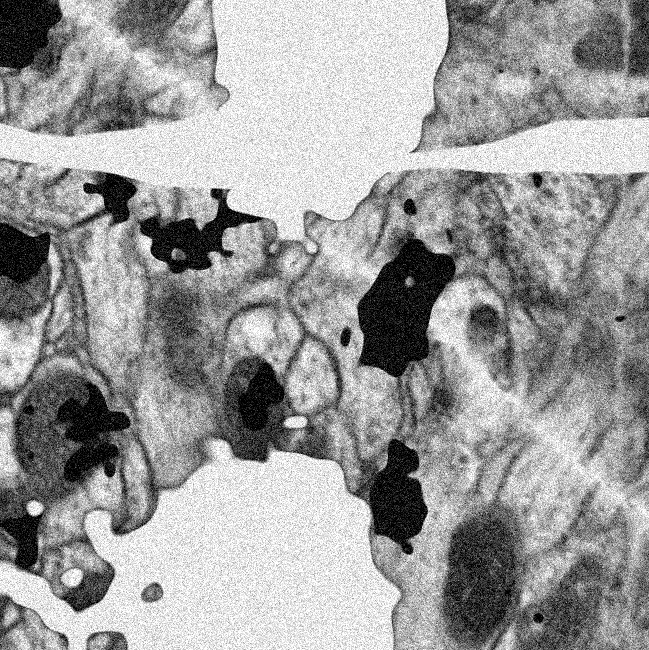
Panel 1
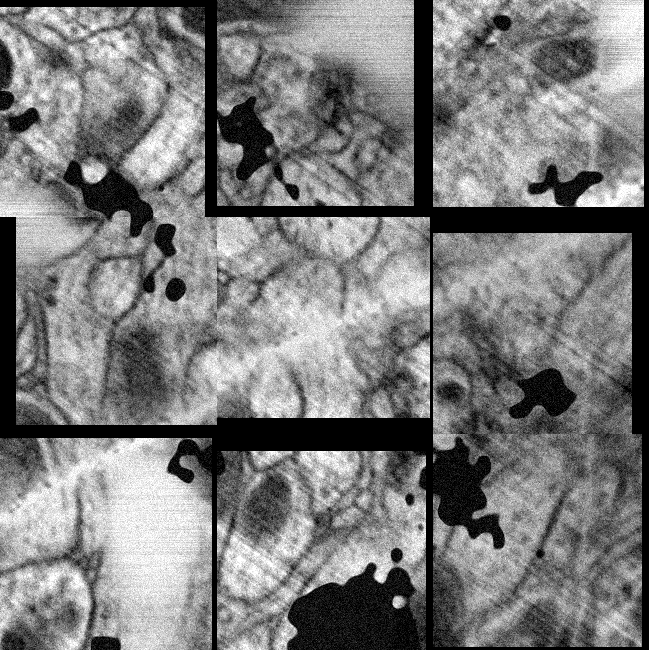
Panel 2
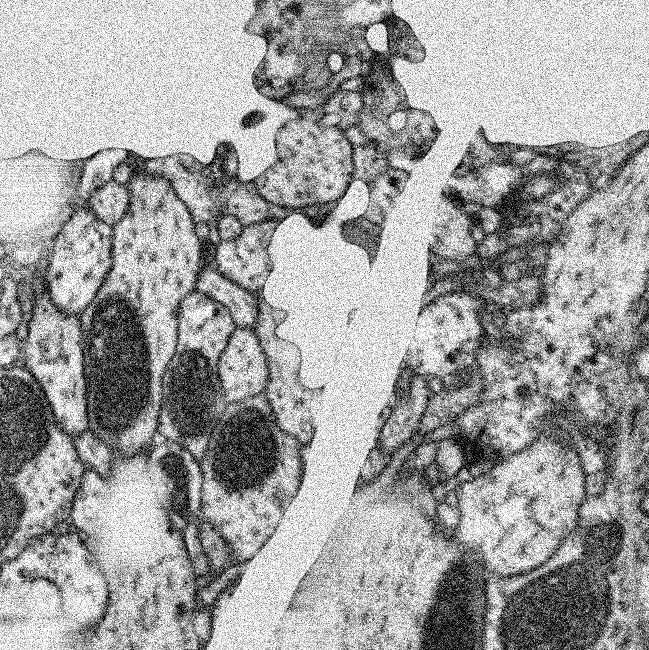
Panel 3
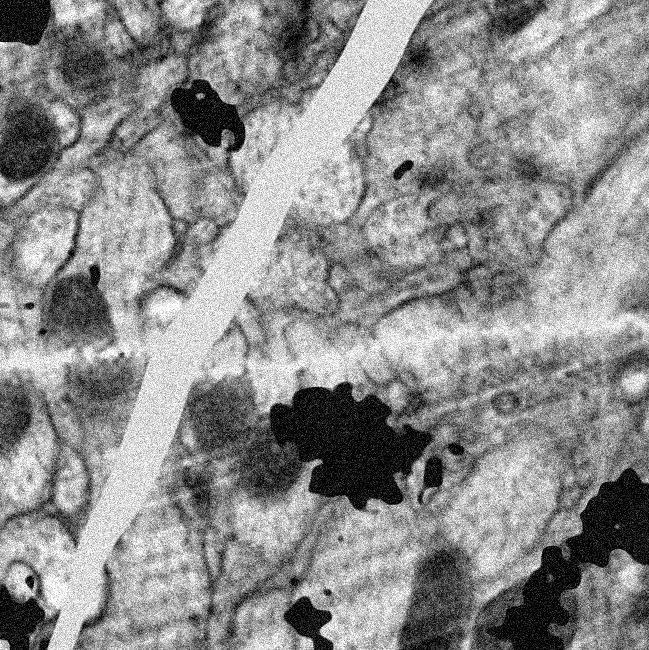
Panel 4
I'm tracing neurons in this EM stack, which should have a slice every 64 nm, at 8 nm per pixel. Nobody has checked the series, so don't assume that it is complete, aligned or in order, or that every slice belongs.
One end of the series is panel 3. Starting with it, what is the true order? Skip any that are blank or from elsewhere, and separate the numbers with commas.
3, 4, 2, 1

